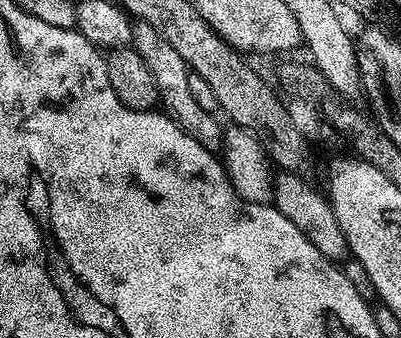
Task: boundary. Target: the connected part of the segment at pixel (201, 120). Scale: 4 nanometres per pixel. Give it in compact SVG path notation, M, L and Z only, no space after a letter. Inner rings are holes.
M143 23L135 26L133 42L136 44L138 54L144 59L148 71L152 71L152 79L156 79L160 105L165 116L178 124L188 135L192 135L192 139L196 139L200 147L211 151L221 150L224 145L224 125L217 121L219 118L215 114L204 111L204 107L196 103L196 98L188 88L190 70L186 68L184 59L180 59L180 54L172 51L172 47L168 47L168 43L164 43L164 39L156 35L156 31L152 31Z

